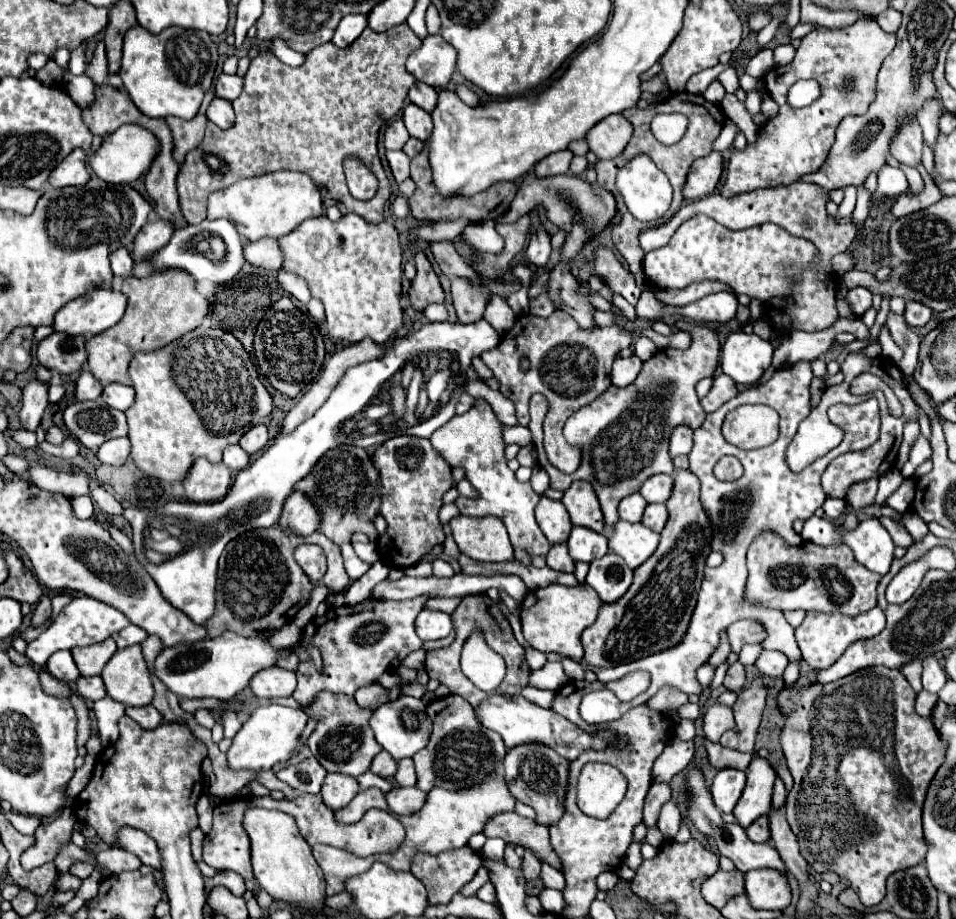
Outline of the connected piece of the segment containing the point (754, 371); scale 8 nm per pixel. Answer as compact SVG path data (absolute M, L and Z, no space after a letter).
M743 330L731 332L721 346L721 370L735 382L757 382L761 374L771 366L773 348L757 334Z

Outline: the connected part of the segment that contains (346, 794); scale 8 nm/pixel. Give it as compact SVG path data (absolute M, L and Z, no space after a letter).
M327 774L323 788L321 788L323 802L333 812L347 806L357 796L357 792L359 792L357 780L353 776L347 776L347 774Z

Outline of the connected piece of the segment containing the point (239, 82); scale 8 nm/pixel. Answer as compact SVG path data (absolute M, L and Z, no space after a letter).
M221 74L217 78L217 84L215 84L215 92L219 98L225 98L225 100L235 100L243 90L243 78L239 78L237 74Z

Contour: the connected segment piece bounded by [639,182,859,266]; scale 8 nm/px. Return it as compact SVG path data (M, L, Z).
M793 182L789 186L777 186L777 188L759 188L759 190L743 192L743 194L731 196L731 198L723 198L721 194L713 194L713 196L695 200L695 202L687 202L669 222L665 222L665 224L661 224L657 228L645 230L639 236L639 246L643 248L643 252L657 250L657 248L665 246L671 240L671 236L675 234L677 226L683 220L693 218L695 214L707 214L709 218L717 220L719 224L723 224L729 230L745 230L745 228L751 228L751 226L767 224L767 222L777 224L777 226L785 228L793 236L801 236L801 238L811 240L819 248L819 254L823 258L823 266L827 266L827 262L835 254L845 252L851 246L851 242L855 240L857 230L859 230L857 224L853 224L853 222L829 224L827 222L827 210L825 210L827 198L829 196L823 194L823 190L819 186L805 184L805 182Z

